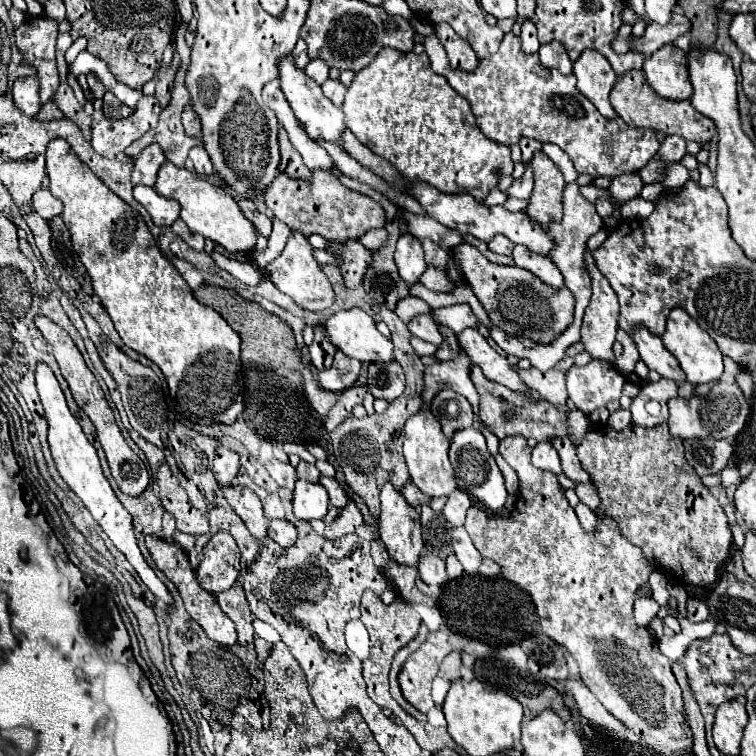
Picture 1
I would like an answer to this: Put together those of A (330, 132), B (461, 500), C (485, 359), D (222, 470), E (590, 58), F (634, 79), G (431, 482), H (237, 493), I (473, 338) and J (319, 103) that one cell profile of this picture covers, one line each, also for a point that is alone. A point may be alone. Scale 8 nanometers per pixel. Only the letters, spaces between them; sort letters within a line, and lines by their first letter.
A J
B
C I
D
E
F
G
H

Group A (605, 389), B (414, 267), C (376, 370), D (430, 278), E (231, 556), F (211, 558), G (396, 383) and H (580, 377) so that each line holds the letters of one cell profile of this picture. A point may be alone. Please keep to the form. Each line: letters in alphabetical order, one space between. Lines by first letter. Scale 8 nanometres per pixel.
A H
B
C G
D
E F

